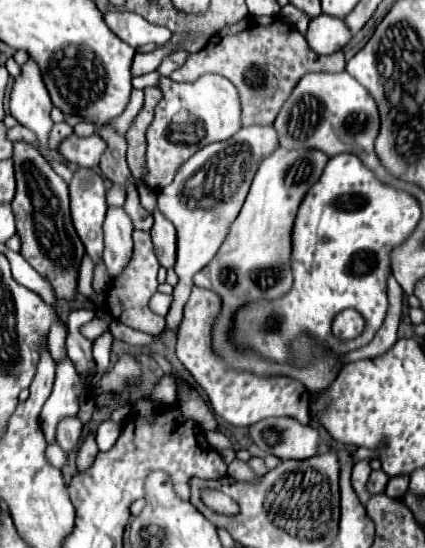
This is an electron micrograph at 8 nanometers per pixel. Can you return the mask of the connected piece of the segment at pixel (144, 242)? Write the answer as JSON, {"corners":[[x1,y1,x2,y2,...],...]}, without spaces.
{"corners":[[133,232,133,256,129,260,129,264,125,266,125,272,121,276,117,276,117,280,113,280,113,284,109,286,109,296,111,296,111,316,119,322,123,322,125,326,133,328,133,330,141,330,147,334,161,334,165,328,165,318,157,316,155,312,151,312,149,308,149,298,157,292,157,270,159,270,159,262,151,244,151,236,149,232]]}

